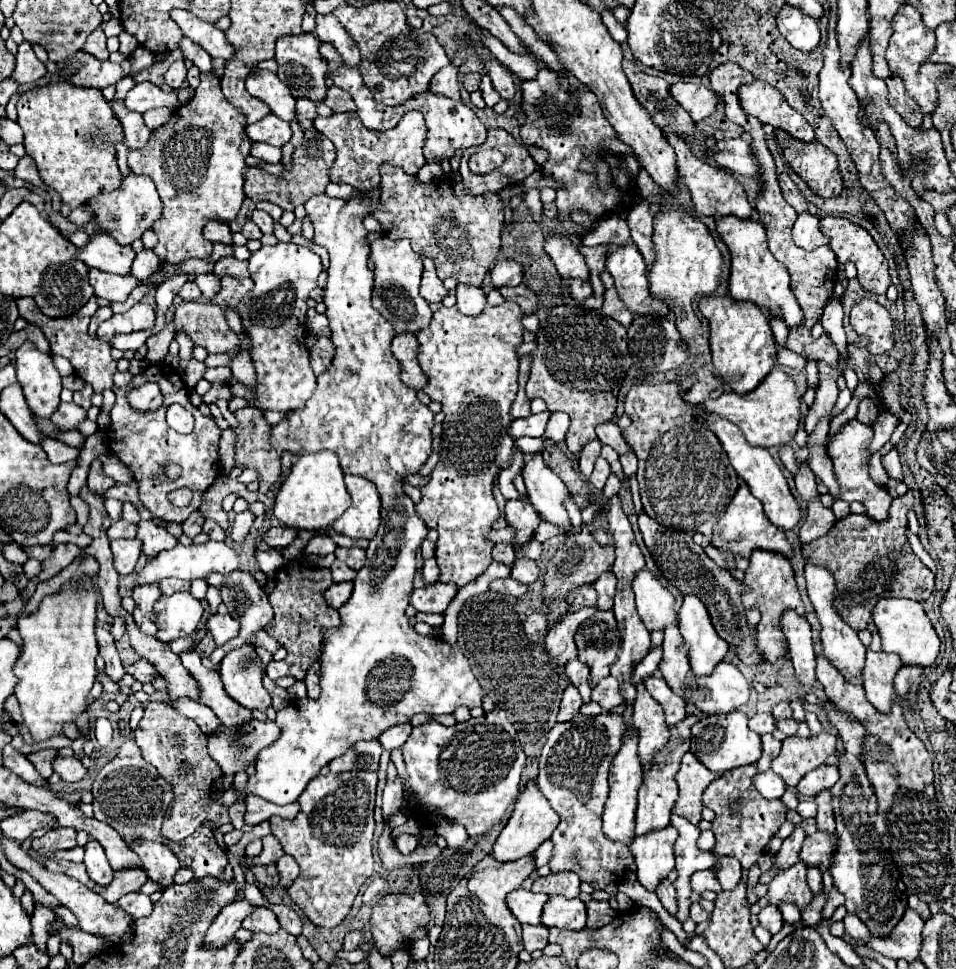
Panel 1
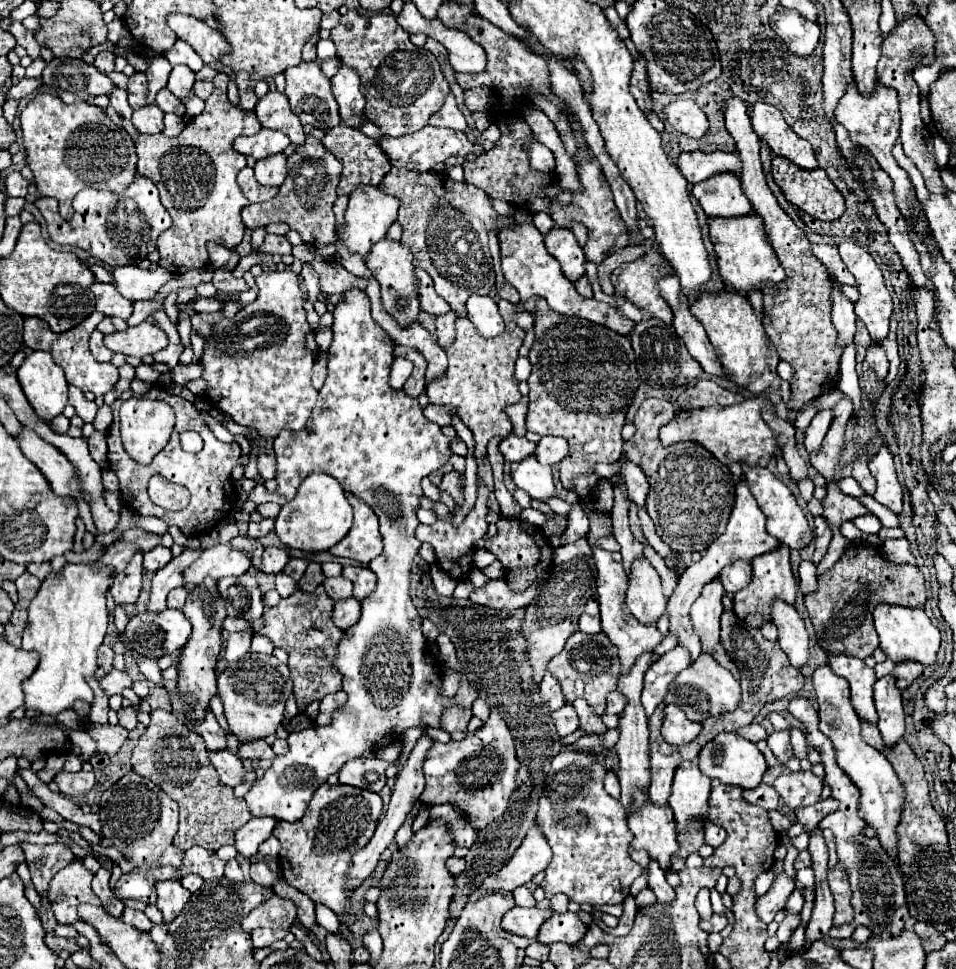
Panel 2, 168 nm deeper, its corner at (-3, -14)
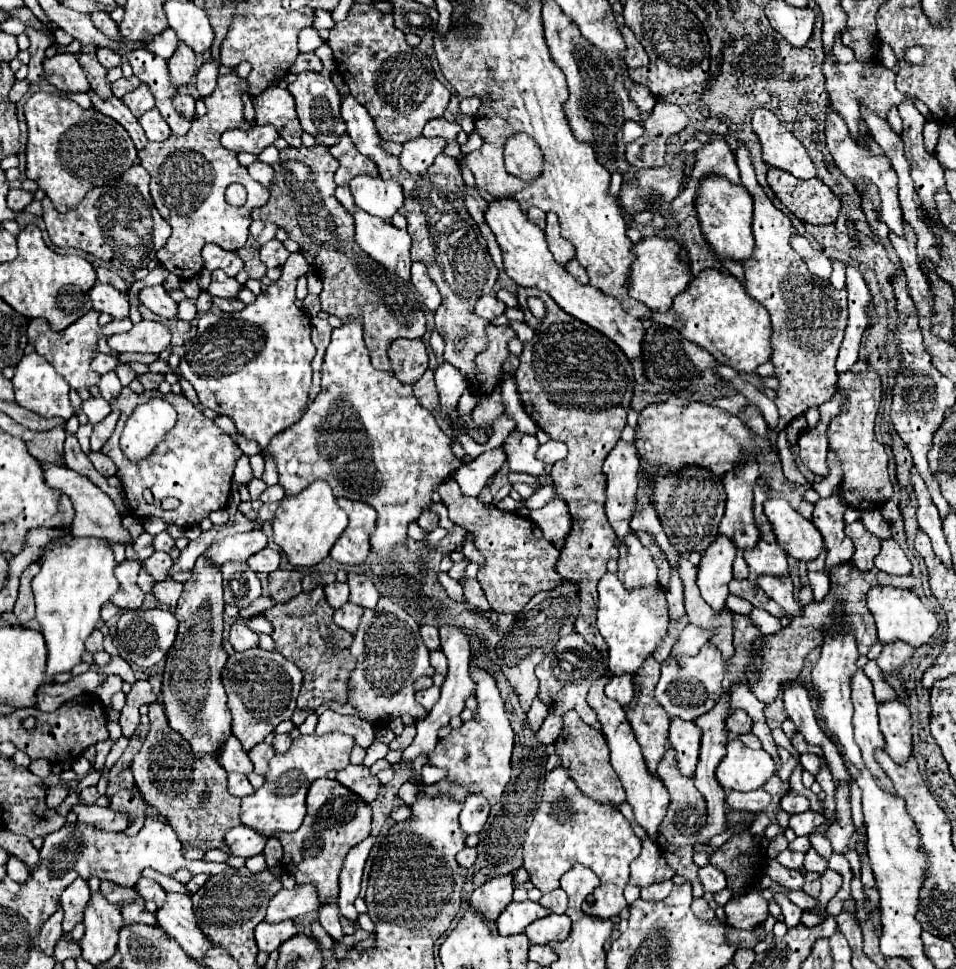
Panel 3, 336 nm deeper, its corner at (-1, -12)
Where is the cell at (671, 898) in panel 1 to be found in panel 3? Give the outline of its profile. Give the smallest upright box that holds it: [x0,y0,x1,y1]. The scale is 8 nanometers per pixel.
[631,838,673,888]

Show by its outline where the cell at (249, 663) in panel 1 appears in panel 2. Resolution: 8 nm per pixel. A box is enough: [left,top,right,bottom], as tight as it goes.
[217,654,293,744]

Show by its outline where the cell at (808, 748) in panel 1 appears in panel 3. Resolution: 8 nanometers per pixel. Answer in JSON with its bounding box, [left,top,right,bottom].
[781,794,809,814]

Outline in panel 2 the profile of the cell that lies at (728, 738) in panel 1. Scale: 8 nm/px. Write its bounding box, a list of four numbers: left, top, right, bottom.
[699,732,767,790]

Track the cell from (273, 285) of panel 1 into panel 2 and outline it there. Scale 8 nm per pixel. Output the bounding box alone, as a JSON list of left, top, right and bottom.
[199,270,317,481]

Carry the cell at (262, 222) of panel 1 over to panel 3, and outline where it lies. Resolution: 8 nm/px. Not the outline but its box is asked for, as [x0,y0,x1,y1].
[259,238,289,268]

